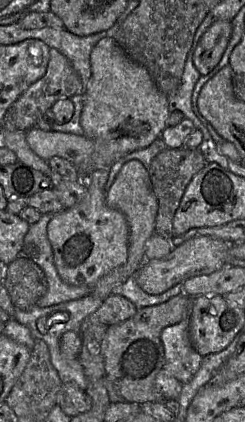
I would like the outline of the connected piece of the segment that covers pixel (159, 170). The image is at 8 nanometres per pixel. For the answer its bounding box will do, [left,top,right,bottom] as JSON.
[148,148,207,238]

